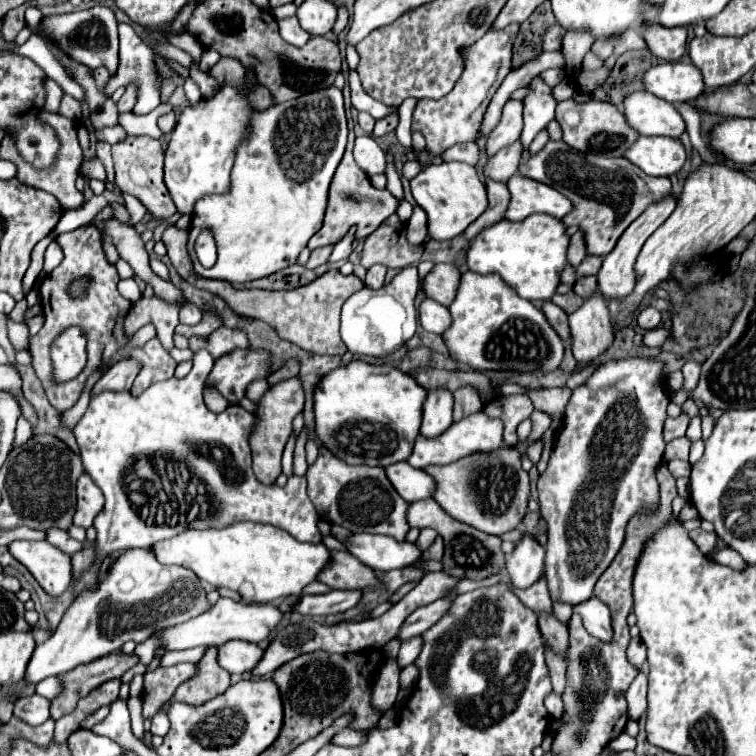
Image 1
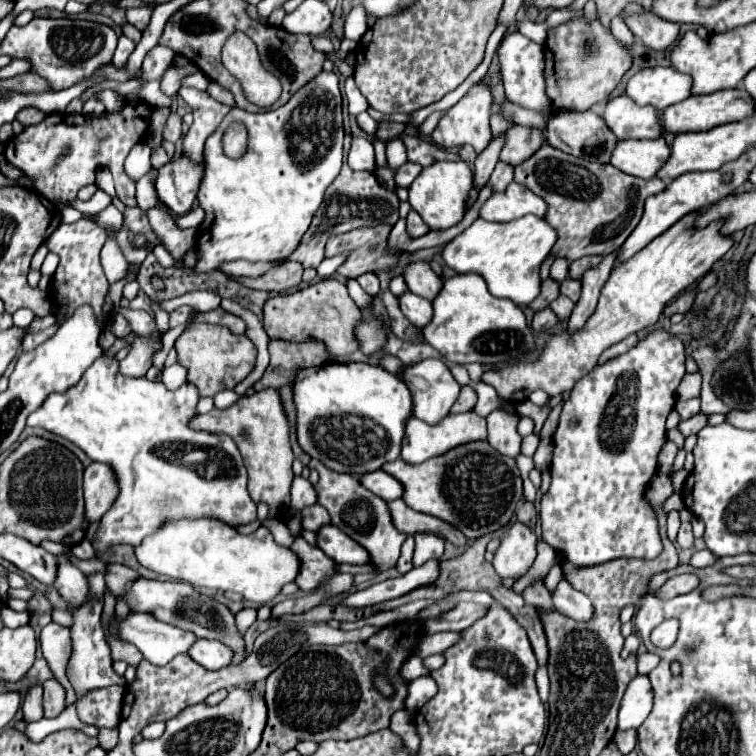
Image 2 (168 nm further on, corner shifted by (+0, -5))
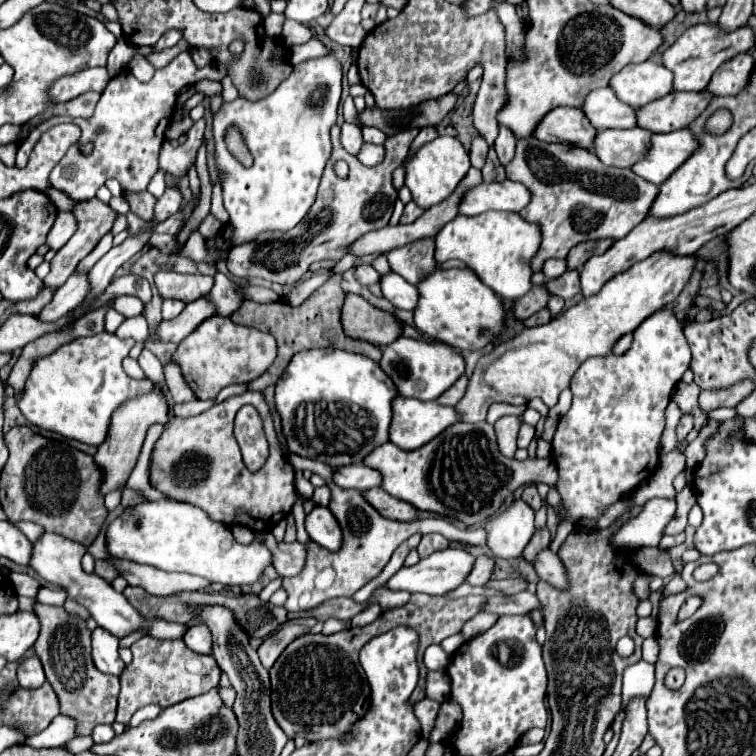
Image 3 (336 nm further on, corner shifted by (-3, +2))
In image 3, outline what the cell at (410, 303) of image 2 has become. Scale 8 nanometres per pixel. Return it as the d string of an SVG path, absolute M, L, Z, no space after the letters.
M390 272L380 278L382 294L386 300L390 300L400 310L414 310L418 304L418 288L410 282L406 282L402 276Z

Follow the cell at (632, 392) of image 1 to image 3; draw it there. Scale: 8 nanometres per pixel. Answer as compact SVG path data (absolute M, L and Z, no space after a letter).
M664 308L648 316L634 330L634 342L630 350L626 350L622 356L608 354L588 358L578 368L570 382L570 390L574 394L572 406L560 418L552 440L552 454L558 466L556 488L560 492L564 508L564 512L556 512L560 522L572 522L574 526L578 526L586 520L600 520L608 506L626 498L656 470L660 436L664 430L664 408L668 406L674 386L680 382L688 366L690 346L684 338L682 324L676 320L674 312Z

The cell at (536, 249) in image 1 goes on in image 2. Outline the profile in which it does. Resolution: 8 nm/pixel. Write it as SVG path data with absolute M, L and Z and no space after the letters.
M527 215L509 223L489 223L475 219L463 233L451 239L443 247L443 261L455 273L477 273L485 279L487 289L493 297L509 299L515 305L529 305L541 287L539 267L549 255L553 243L557 241L555 229L541 217Z

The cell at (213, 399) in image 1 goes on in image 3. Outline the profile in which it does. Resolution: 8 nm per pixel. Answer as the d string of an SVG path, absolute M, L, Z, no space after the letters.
M210 316L192 334L188 334L176 348L172 360L180 362L188 386L194 390L198 400L216 398L218 392L230 384L252 382L272 366L276 358L276 342L270 334L238 326L230 318Z

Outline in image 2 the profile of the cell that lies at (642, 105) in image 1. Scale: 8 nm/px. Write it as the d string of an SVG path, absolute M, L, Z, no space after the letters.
M627 95L609 99L601 117L617 139L655 139L663 135L657 109L635 105Z

